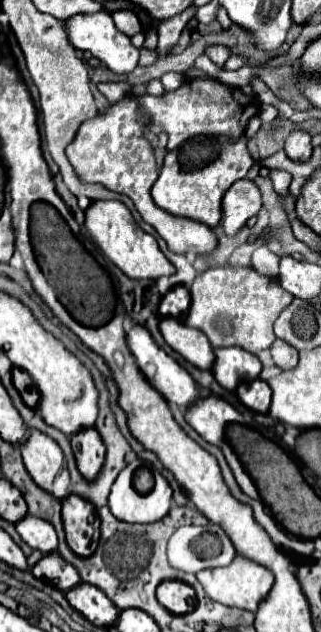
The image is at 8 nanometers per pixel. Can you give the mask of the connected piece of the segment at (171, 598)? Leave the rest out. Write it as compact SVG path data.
M162 581L156 591L158 601L172 613L184 615L196 609L196 593L184 581Z

